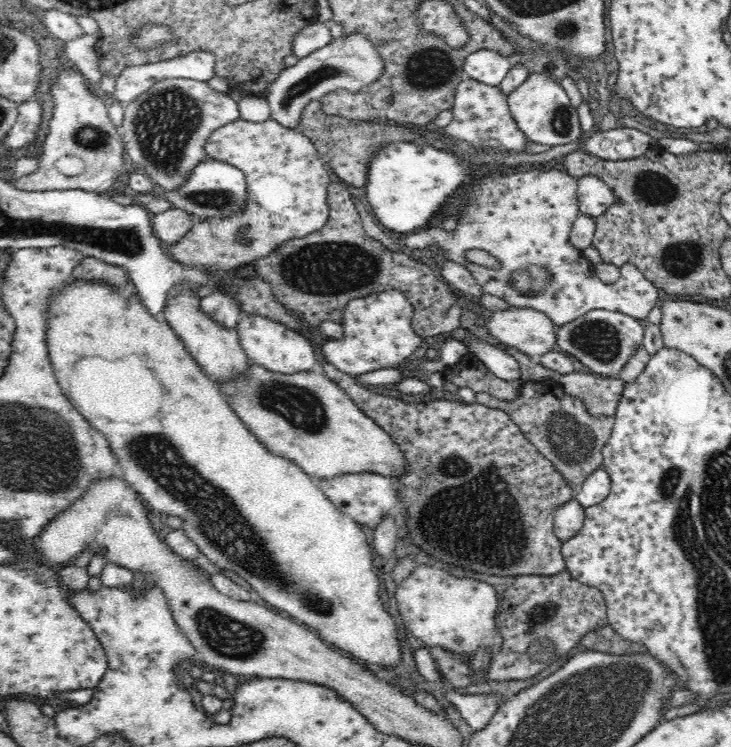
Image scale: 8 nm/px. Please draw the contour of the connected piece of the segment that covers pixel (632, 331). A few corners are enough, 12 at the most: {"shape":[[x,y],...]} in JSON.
{"shape":[[595,309],[555,326],[560,350],[616,378],[644,328]]}

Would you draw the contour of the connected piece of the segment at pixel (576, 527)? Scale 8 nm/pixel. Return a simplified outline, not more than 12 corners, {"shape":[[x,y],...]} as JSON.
{"shape":[[576,498],[556,509],[553,530],[564,542],[583,526],[585,508]]}

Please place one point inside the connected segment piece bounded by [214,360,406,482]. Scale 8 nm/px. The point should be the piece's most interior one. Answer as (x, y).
(307, 418)

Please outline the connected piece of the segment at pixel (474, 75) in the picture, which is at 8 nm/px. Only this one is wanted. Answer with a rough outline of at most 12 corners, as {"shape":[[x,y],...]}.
{"shape":[[478,50],[466,57],[468,79],[498,87],[512,68],[507,56]]}

